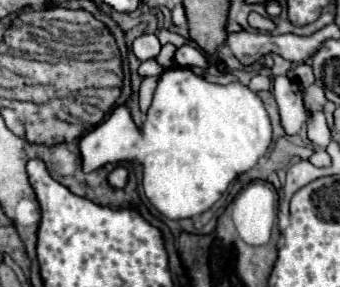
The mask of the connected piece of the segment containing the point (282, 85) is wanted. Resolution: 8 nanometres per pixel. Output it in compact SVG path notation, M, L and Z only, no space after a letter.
M277 76L273 82L273 96L279 106L281 126L283 126L285 134L289 134L289 136L297 134L309 118L309 112L303 104L301 84L289 76Z

